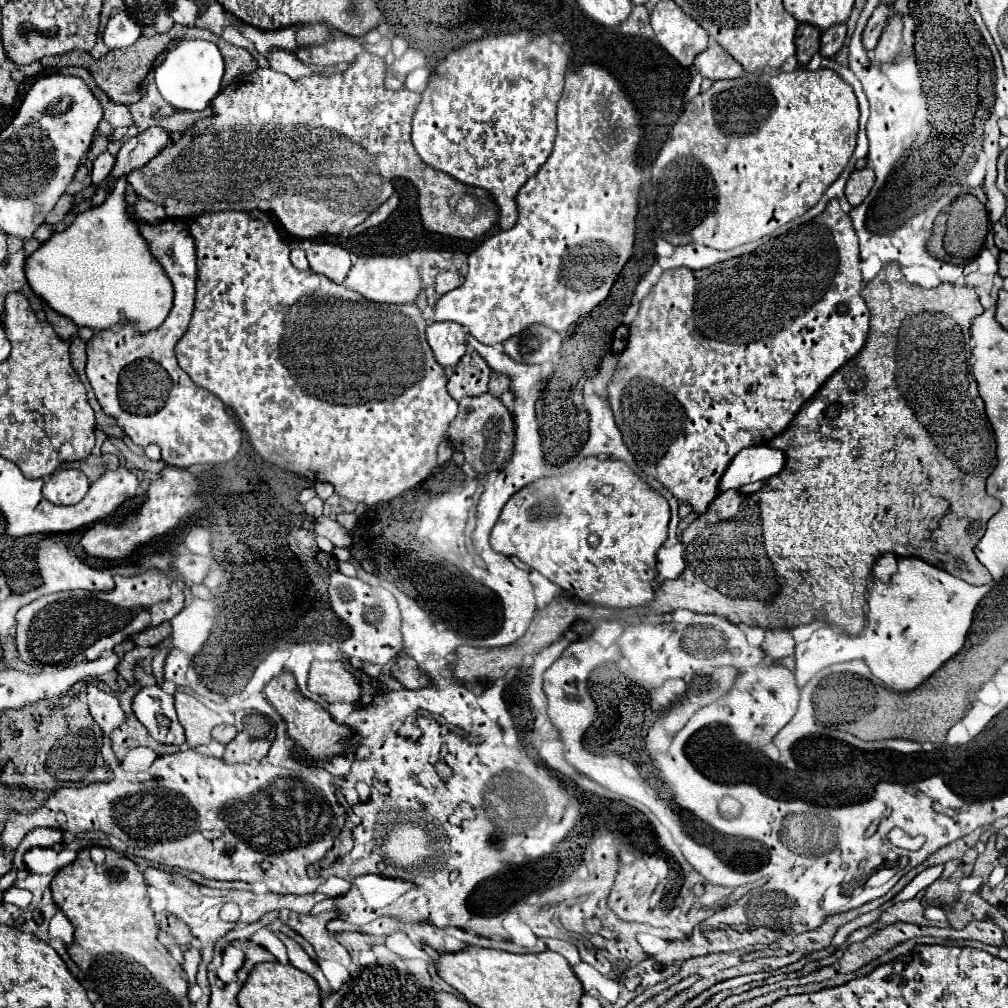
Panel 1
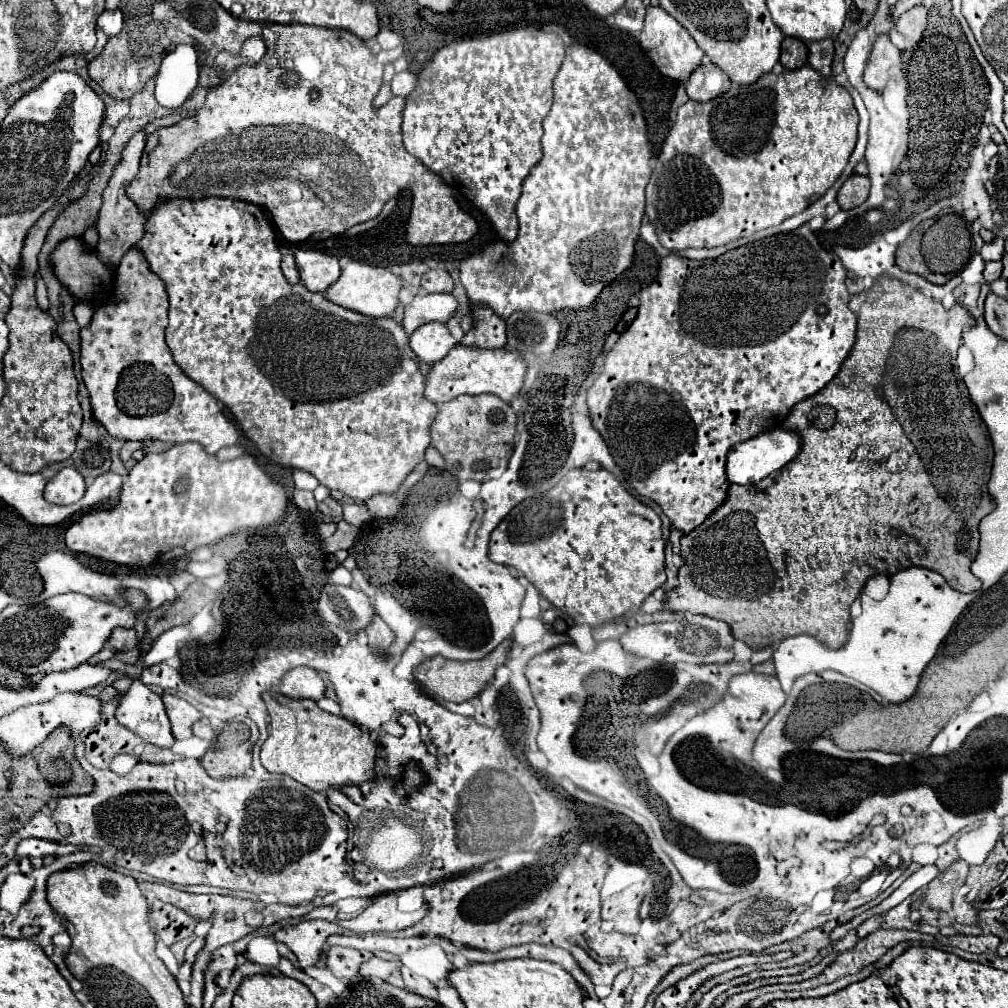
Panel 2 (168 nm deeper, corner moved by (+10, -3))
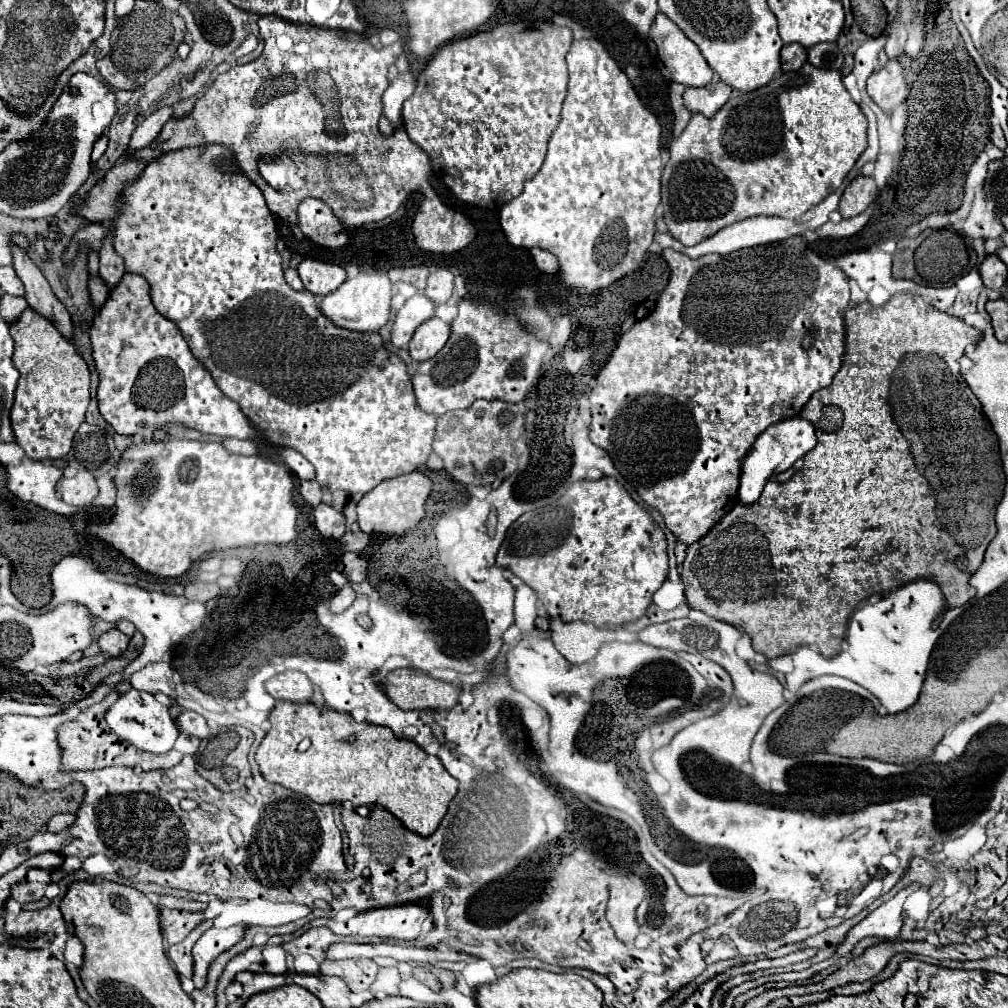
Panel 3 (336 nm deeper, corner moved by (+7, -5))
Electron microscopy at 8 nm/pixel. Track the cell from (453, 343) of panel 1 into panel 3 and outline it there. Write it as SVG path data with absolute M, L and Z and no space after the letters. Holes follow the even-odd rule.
M437 317L427 319L423 325L419 325L413 333L413 339L409 341L409 355L415 361L427 361L433 357L449 337L449 325Z

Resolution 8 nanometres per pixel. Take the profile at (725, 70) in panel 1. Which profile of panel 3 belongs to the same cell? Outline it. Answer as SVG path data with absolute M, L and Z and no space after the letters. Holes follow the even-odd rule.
M713 81L703 89L687 87L683 91L683 103L691 113L701 113L705 117L713 117L719 107L723 107L731 97L731 87L723 85L723 81Z

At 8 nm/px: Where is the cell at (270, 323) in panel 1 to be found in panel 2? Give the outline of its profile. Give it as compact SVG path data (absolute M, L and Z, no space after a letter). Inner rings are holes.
M208 197L200 201L164 201L156 207L156 211L150 213L146 223L146 235L136 243L136 247L142 249L150 263L150 269L166 283L166 291L170 297L170 323L166 327L166 343L170 347L174 363L192 381L196 381L230 409L246 437L258 447L264 457L276 461L282 467L304 469L312 473L324 487L338 489L354 501L366 501L374 495L394 495L412 473L412 469L420 461L424 461L424 451L430 445L430 423L436 417L438 407L424 397L426 377L420 371L420 361L408 345L408 333L404 331L402 323L392 317L368 317L358 311L338 307L336 303L328 301L324 293L312 293L302 283L290 285L280 271L280 251L276 245L276 235L262 207L222 197Z

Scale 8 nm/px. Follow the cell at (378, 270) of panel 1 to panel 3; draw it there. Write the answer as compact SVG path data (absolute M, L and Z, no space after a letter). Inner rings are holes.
M361 271L359 275L347 279L335 293L325 295L319 303L319 309L329 321L333 321L333 325L341 329L351 329L359 333L375 333L389 319L391 297L393 297L393 285L385 273Z

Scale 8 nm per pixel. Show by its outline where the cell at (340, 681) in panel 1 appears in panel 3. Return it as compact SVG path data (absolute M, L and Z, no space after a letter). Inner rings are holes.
M283 671L265 681L265 691L277 701L307 703L313 693L313 683L299 671Z

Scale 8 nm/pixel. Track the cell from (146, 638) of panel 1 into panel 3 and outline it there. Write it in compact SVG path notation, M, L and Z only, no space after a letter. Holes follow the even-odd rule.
M111 629L107 633L103 633L99 639L97 639L101 651L109 657L117 657L119 653L123 653L123 649L127 649L129 645L129 637L123 635L119 629Z

